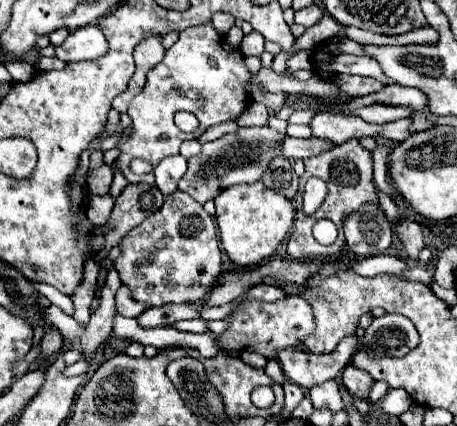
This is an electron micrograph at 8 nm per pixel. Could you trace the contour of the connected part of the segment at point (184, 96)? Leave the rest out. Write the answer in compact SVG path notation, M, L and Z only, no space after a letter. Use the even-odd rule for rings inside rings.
M212 23L198 25L198 27L188 27L180 31L180 39L176 45L172 45L164 59L148 73L146 87L142 89L136 99L132 99L128 107L128 115L132 117L132 135L124 145L118 145L122 149L118 157L118 165L124 173L124 177L130 183L154 183L154 173L144 173L136 175L130 169L132 159L144 159L152 167L156 167L164 157L176 155L180 151L180 143L186 139L196 139L202 135L208 127L224 123L224 121L236 121L240 111L246 107L246 83L250 81L250 73L244 65L244 55L240 49L230 47ZM196 97L204 97L206 105L200 109L194 105ZM176 111L190 111L200 119L200 127L192 133L182 133L174 125L174 113Z

